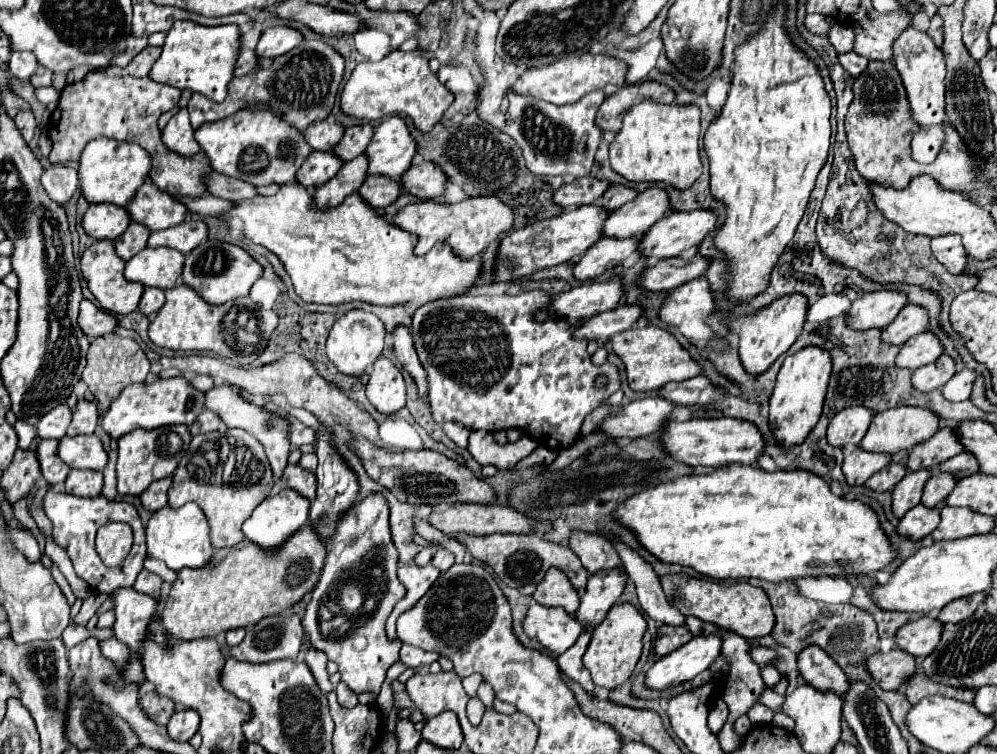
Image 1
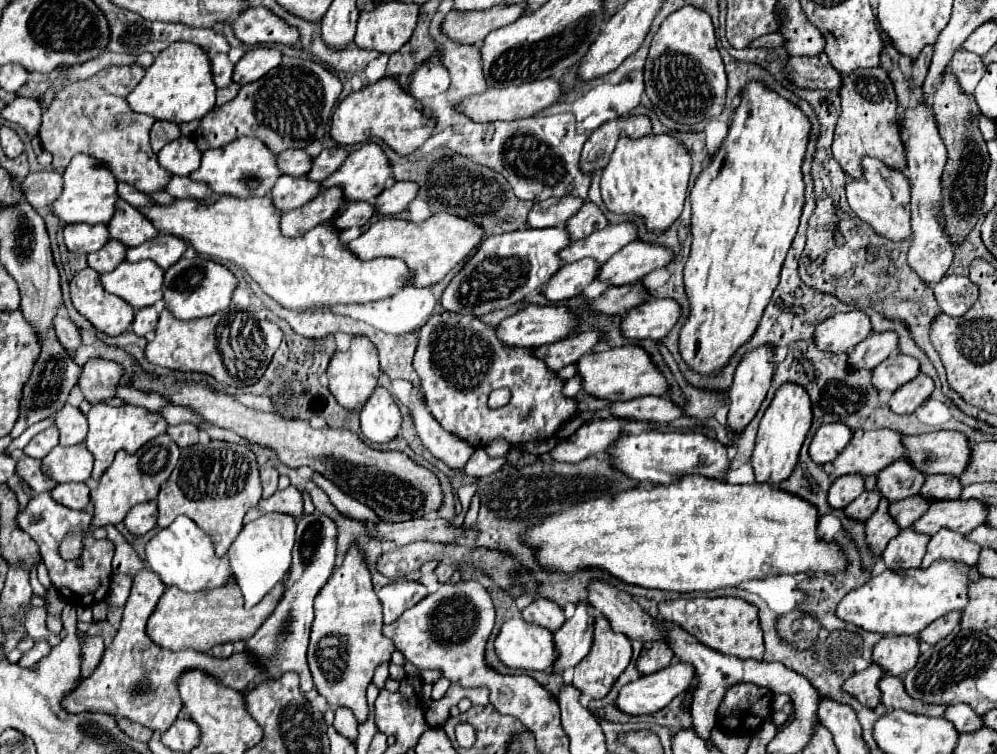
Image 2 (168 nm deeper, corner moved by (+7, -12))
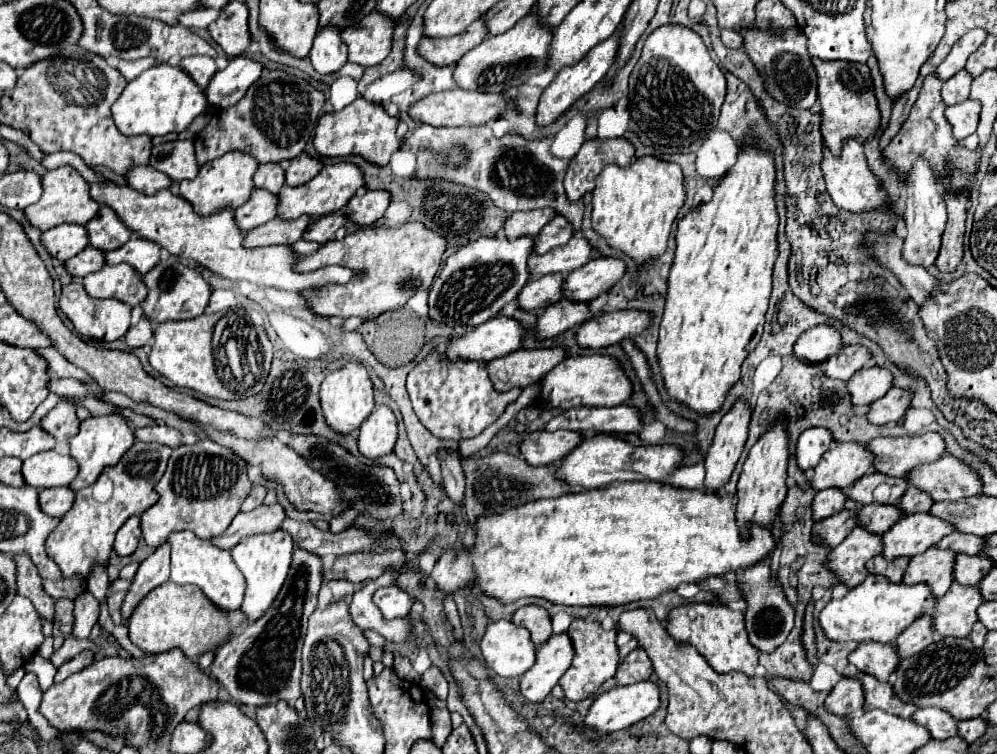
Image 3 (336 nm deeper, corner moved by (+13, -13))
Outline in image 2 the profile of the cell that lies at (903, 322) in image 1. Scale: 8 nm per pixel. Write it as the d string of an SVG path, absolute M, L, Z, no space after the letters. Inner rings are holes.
M892 331L870 333L864 341L860 341L850 353L848 363L854 369L874 369L880 365L892 351L898 347L898 337Z

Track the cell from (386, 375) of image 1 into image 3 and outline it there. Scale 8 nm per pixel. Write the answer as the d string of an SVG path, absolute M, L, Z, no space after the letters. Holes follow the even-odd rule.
M382 404L376 406L372 414L360 424L358 448L366 458L378 458L394 450L396 438L396 416L386 404Z

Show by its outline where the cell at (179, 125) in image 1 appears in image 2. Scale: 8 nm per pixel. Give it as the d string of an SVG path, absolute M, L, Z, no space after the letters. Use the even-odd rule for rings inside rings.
M180 137L158 153L160 165L172 175L188 175L200 167L202 153L198 151L196 143L190 137Z

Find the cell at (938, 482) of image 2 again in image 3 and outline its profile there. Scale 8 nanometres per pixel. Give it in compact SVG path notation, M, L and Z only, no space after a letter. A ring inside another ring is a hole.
M908 486L908 490L904 492L902 500L900 500L900 508L906 514L916 514L916 512L928 512L932 508L934 500L930 498L930 494L924 494L924 490L916 490L916 486Z

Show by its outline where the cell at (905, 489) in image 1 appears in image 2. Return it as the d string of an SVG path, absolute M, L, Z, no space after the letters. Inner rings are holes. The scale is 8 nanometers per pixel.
M880 501L876 513L866 521L866 545L874 557L880 557L888 541L900 533L898 525L894 525L894 519L886 513L886 509L888 501Z

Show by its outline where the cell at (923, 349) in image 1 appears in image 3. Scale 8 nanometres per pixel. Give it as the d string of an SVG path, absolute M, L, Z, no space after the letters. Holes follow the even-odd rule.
M872 366L858 370L848 380L848 390L852 394L852 402L856 406L862 406L862 404L872 404L880 396L884 396L892 388L892 384L894 384L894 376L888 368Z

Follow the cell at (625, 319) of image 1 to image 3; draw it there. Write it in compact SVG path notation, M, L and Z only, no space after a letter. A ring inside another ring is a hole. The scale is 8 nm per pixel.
M536 348L516 350L508 356L488 362L488 374L496 390L510 390L514 386L526 388L542 380L556 364L566 358L566 348Z

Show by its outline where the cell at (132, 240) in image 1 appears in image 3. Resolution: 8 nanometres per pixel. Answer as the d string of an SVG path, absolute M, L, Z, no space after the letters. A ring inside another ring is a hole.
M88 246L80 254L72 256L70 260L66 260L66 270L74 278L84 278L84 276L92 274L94 270L100 270L104 264L106 264L104 262L104 252L96 250L94 246Z

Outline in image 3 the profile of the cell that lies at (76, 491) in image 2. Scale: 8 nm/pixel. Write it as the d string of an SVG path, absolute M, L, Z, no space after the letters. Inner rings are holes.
M66 486L66 488L48 488L48 490L40 490L40 508L50 514L50 516L58 516L62 518L74 504L74 492Z

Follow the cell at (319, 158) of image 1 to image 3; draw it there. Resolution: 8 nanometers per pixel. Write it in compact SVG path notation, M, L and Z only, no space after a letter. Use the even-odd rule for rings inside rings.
M254 190L250 200L236 208L236 222L242 230L252 230L256 226L262 226L264 222L272 220L276 216L278 206L276 194L268 194L268 190Z

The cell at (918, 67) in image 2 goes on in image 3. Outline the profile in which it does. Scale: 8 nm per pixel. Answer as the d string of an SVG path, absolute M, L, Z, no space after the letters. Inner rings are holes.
M918 76L916 84L914 84L908 92L904 92L904 94L900 94L900 96L896 98L894 110L892 110L892 118L890 118L890 124L888 124L888 128L886 128L886 130L882 132L882 136L880 136L880 148L886 148L886 144L888 144L888 142L896 136L896 132L900 130L902 122L908 118L908 112L910 112L912 104L914 104L916 98L918 98L920 86L922 86L922 76Z

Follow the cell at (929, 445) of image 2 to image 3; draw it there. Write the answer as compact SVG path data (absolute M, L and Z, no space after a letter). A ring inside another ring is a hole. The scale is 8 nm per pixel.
M926 432L922 436L902 436L902 438L876 438L868 444L868 448L874 452L874 468L888 476L908 476L908 470L914 470L916 466L936 462L944 450L944 438L938 432Z

